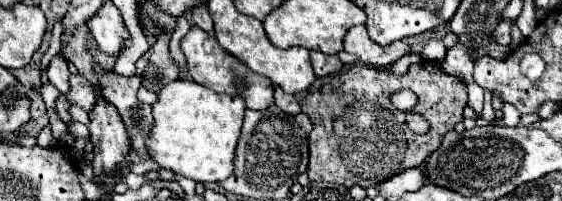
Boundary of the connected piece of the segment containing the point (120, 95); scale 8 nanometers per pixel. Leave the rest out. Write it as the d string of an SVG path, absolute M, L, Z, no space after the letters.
M99 64L93 66L93 74L99 80L101 98L113 104L119 116L123 118L123 124L133 144L135 156L141 160L151 160L151 154L147 152L145 142L153 128L153 114L151 114L151 106L139 102L137 98L137 90L141 86L137 76L127 78L113 70L105 70Z

